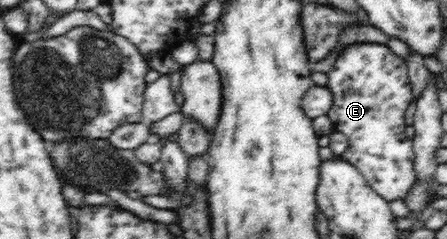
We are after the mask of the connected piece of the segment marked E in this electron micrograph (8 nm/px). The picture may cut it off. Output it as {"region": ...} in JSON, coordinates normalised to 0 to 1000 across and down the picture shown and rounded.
{"region":[[[794,180],[761,218],[732,318],[729,360],[745,389],[745,435],[732,469],[732,490],[745,510],[747,548],[772,561],[781,590],[781,619],[761,657],[790,682],[790,695],[808,715],[821,770],[868,849],[877,837],[902,837],[915,787],[928,770],[924,590],[906,561],[913,531],[906,510],[906,460],[928,414],[919,389],[908,255],[864,184]]]}

